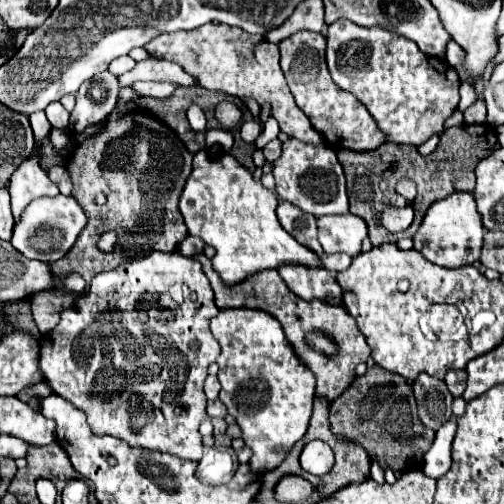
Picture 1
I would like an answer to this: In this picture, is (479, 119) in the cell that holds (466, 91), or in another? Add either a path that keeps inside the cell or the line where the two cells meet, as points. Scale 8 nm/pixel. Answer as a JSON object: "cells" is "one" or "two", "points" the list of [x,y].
{"cells":"two","points":[[463,112],[468,107],[470,107],[470,105],[473,105],[473,102],[476,100],[476,94]]}

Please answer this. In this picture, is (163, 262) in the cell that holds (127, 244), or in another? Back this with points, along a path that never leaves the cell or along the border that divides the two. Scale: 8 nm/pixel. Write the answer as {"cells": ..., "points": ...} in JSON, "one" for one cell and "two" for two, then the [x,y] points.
{"cells":"two","points":[[88,283],[96,275],[117,269],[122,263],[146,257],[146,255],[150,255],[154,251],[164,253],[178,251]]}

